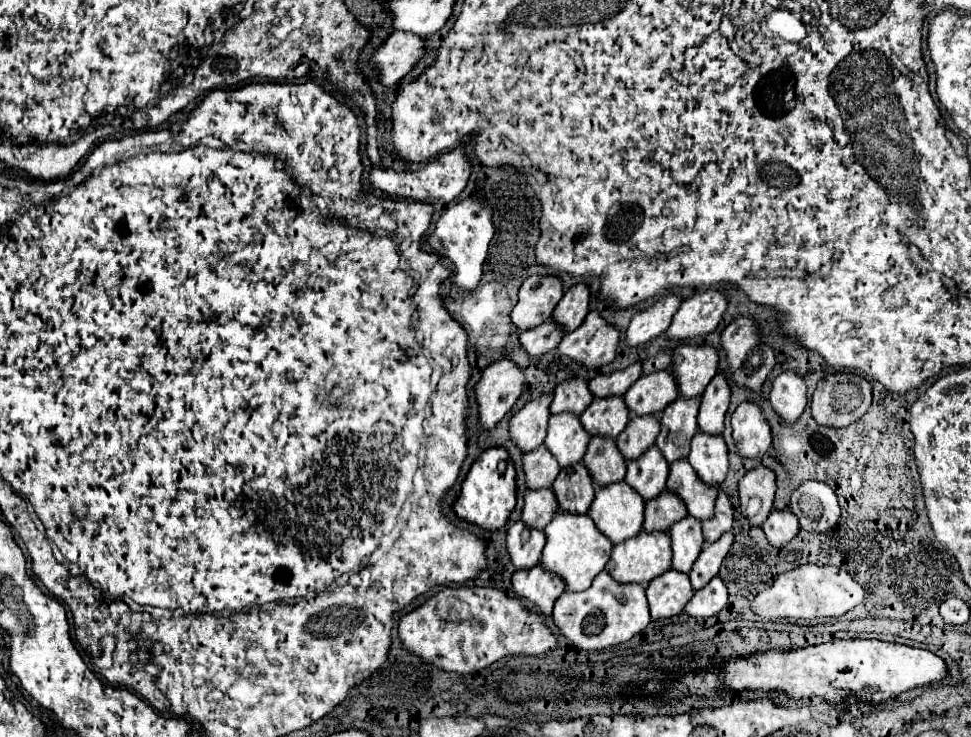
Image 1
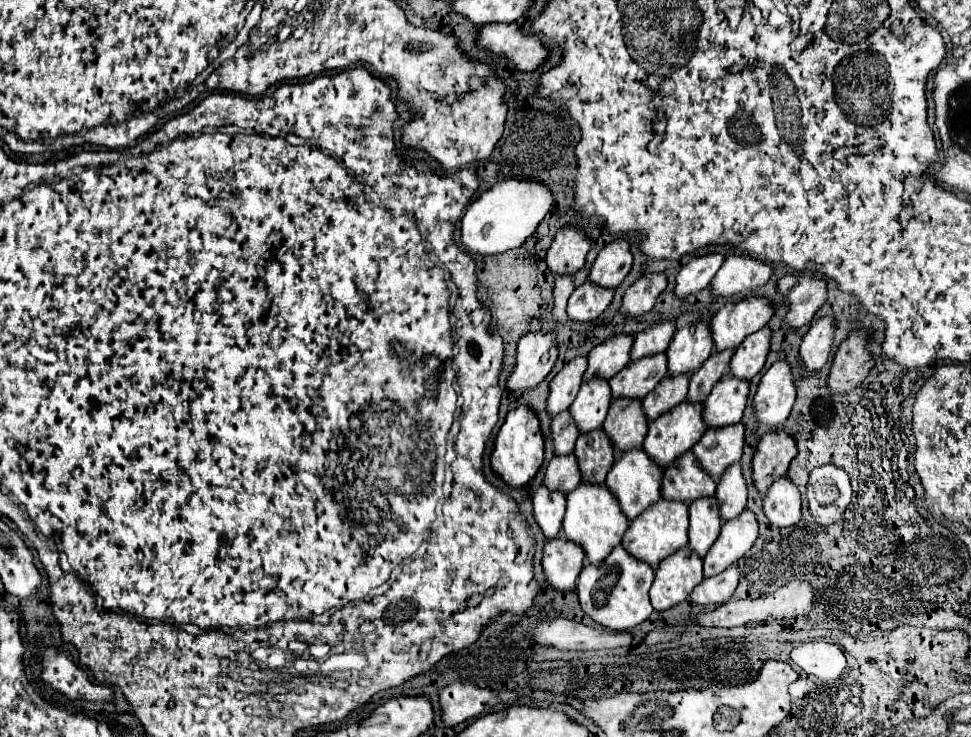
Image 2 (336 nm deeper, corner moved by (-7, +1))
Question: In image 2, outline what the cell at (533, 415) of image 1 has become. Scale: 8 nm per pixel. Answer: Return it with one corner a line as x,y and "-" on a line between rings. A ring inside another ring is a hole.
575,358
551,380
549,384
549,398
547,398
547,412
551,418
565,412
581,386
581,376
587,370
587,358

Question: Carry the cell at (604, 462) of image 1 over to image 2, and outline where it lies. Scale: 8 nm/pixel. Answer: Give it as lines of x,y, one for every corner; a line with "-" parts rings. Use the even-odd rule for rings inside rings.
611,402
603,430
621,452
641,448
647,434
647,418
641,412
641,402

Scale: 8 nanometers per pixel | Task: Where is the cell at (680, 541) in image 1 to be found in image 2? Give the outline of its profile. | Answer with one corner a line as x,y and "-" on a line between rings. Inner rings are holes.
699,498
689,504
689,548
701,558
717,540
721,518
715,498

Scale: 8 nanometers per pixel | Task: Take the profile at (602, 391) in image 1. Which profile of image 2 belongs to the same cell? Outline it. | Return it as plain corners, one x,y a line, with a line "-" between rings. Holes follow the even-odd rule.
661,322
661,324
651,326
649,330
637,334
633,348
631,348
631,360
639,360
639,358
645,358
645,356
665,352
673,334
675,334
673,322

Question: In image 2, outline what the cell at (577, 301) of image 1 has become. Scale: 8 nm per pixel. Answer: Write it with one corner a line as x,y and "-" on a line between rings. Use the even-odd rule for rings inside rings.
617,240
599,252
599,256
593,262
593,268
589,272
589,282
597,284
601,288
613,290
627,276
631,262
633,262
633,258
631,258
627,240

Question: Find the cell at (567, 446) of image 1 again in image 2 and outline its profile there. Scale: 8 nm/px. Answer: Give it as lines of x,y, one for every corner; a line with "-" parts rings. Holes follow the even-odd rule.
589,380
581,384
581,390
571,404
569,412
581,434
601,428
611,404
609,384
605,380

